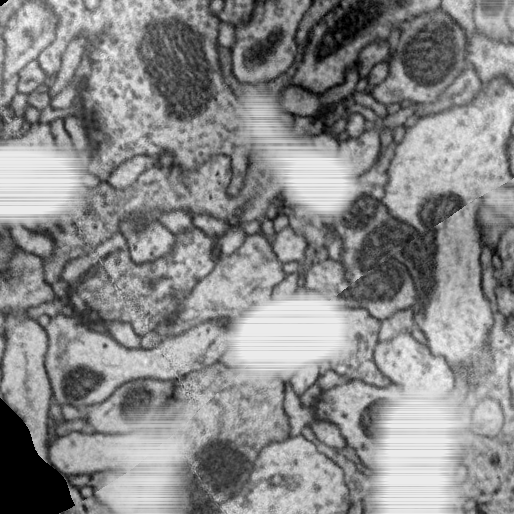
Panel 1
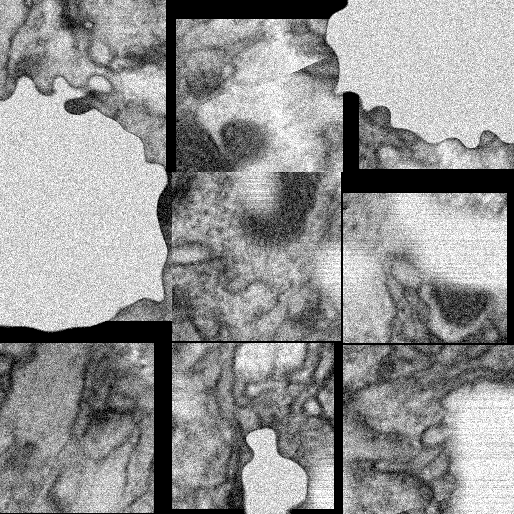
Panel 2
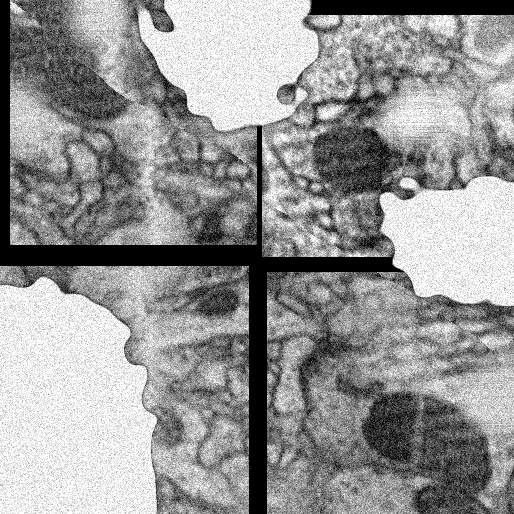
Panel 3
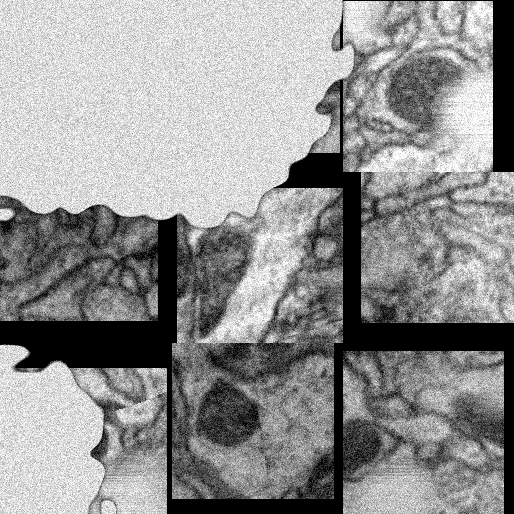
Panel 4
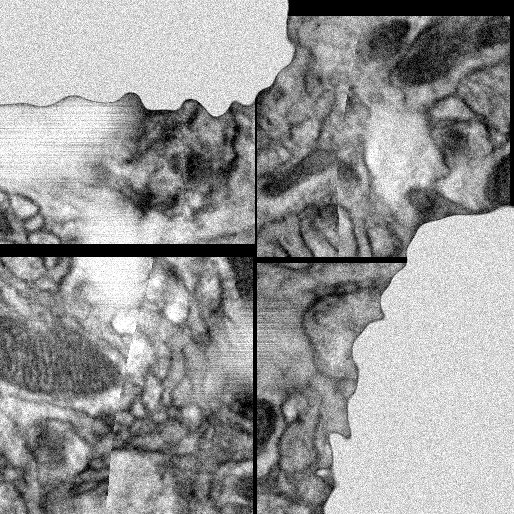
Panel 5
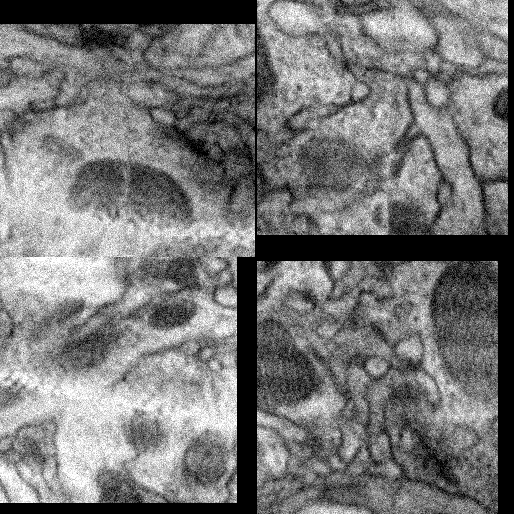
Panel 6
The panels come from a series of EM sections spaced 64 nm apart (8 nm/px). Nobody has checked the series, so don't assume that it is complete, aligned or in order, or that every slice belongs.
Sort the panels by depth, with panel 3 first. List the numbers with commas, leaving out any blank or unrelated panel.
3, 6, 5, 2, 1, 4

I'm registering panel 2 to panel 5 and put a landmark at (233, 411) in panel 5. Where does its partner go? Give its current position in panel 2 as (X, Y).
(325, 328)

